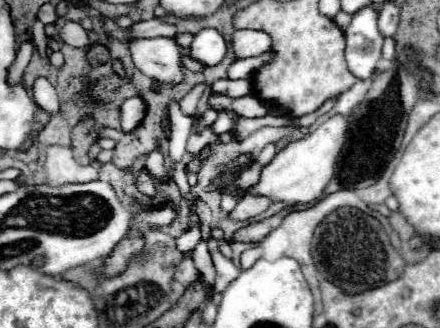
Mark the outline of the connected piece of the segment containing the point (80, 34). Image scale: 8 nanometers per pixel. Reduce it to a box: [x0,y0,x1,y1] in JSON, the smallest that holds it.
[59,21,89,47]

